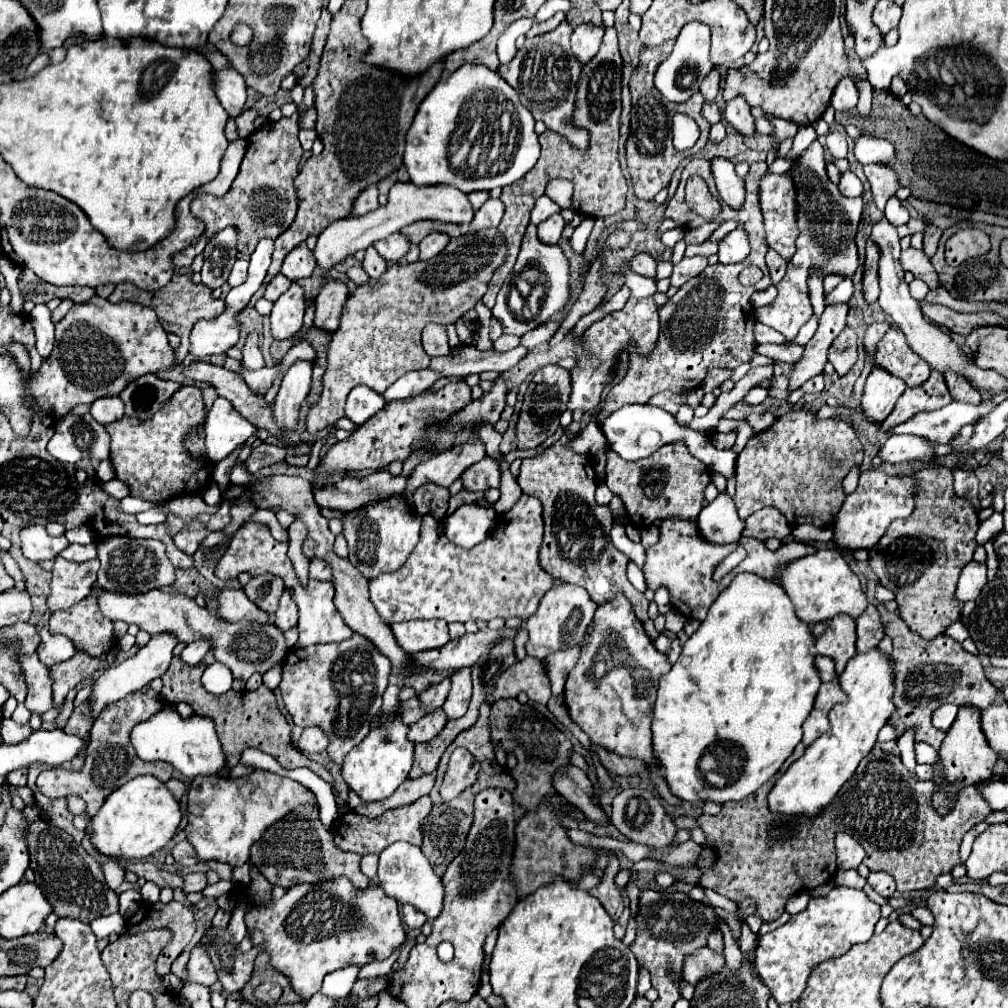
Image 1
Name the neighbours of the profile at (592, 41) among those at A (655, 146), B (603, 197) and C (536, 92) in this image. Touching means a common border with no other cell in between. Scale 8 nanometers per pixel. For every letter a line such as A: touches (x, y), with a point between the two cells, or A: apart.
A: apart
B: touches (598, 49)
C: touches (572, 50)

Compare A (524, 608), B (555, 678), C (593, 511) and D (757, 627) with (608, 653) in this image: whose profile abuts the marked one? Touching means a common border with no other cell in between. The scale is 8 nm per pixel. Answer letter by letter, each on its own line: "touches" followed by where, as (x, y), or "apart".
A: apart
B: touches (573, 667)
C: touches (628, 601)
D: touches (653, 714)

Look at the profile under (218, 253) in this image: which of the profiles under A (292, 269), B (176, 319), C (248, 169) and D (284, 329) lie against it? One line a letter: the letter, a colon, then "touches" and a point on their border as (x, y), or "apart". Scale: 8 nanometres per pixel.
A: apart
B: touches (206, 286)
C: touches (224, 230)
D: apart

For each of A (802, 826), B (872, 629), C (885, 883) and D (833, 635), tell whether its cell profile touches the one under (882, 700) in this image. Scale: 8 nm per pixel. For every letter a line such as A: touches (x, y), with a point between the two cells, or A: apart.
A: touches (824, 808)
B: touches (867, 651)
C: apart
D: touches (847, 663)

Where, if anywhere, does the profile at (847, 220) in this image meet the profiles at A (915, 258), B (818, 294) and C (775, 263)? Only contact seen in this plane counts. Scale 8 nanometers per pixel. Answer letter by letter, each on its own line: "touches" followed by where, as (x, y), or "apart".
A: apart
B: touches (807, 286)
C: touches (784, 274)

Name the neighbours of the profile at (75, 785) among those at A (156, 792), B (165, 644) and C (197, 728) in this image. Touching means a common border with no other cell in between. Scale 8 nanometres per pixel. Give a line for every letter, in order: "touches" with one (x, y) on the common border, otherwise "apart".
A: touches (124, 784)
B: touches (118, 699)
C: touches (135, 750)

